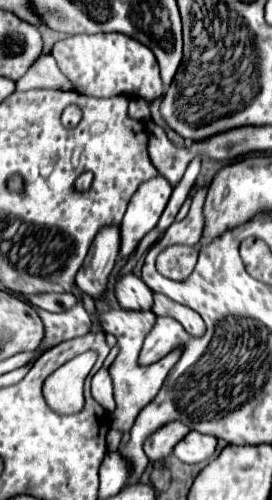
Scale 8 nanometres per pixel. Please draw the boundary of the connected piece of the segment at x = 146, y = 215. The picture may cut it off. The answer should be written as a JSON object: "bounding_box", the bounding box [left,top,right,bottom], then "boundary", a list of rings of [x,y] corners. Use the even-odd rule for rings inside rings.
{"bounding_box":[120,174,172,256],"boundary":[[[158,174],[150,182],[144,182],[128,204],[122,220],[122,246],[120,256],[130,256],[138,242],[158,224],[160,214],[172,194],[172,184]]]}

